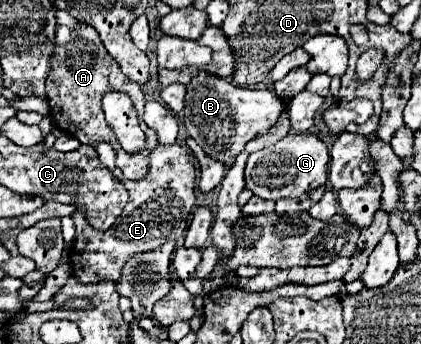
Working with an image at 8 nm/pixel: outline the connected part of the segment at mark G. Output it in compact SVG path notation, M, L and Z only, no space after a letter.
M289 133L273 147L251 153L245 165L245 187L261 197L277 201L281 197L299 197L327 183L329 149L313 133Z

